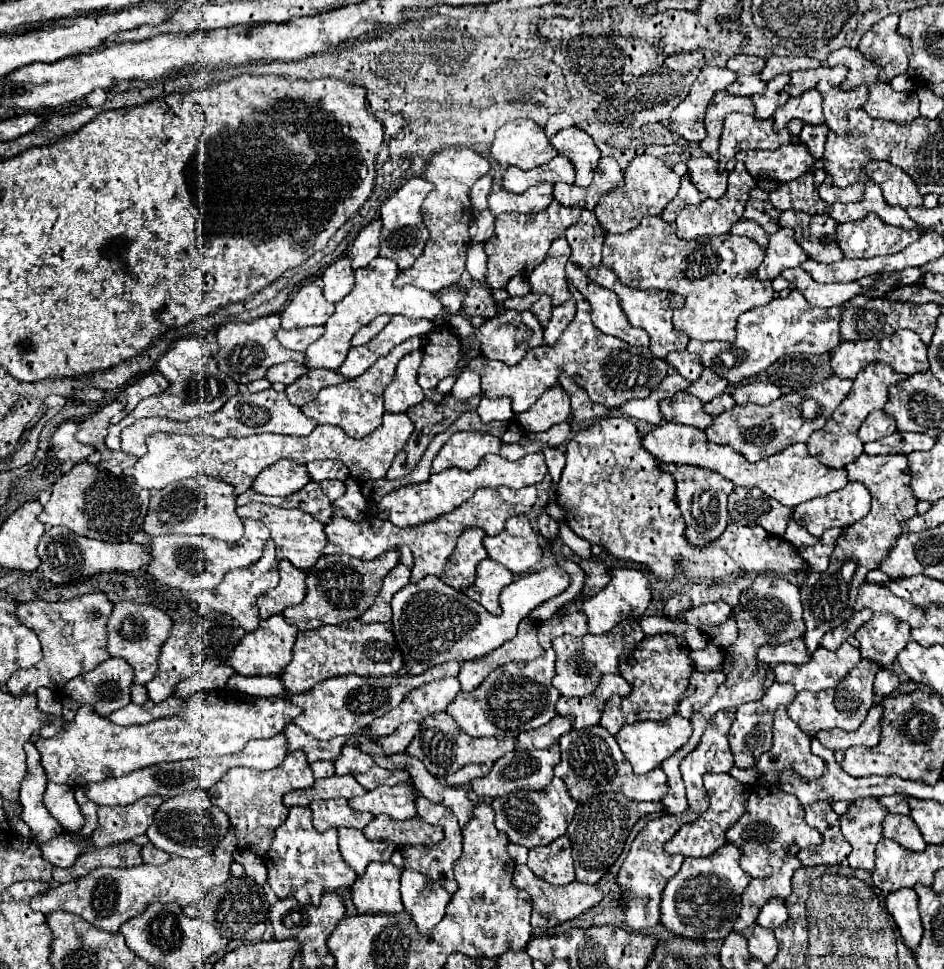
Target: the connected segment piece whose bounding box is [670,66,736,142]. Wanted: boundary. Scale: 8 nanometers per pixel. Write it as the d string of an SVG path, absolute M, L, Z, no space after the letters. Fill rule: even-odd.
M704 66L688 96L674 108L670 118L670 130L678 132L686 142L700 142L706 136L702 120L708 102L718 90L728 88L734 80L736 74L728 68Z

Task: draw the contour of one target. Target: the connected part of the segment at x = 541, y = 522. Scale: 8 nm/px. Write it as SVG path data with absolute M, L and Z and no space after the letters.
M546 514L538 516L538 530L548 542L558 536L558 528L560 528L560 524L556 520L552 520L550 516L546 516Z

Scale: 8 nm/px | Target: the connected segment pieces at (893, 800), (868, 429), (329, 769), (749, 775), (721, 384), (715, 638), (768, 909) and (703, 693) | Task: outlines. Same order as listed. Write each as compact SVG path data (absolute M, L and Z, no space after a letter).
M894 794L894 796L880 796L876 800L878 800L878 804L886 806L890 814L908 814L908 810L910 810L906 800L902 796L898 796L898 794Z
M872 412L860 426L858 430L858 438L862 442L872 442L878 438L884 438L888 434L892 434L896 430L894 420L890 420L890 416L886 416L886 412Z
M320 760L312 764L312 772L316 778L328 778L328 776L334 776L334 766L330 760Z
M732 768L730 770L730 776L734 776L738 782L742 784L748 784L748 786L754 786L756 784L756 770L754 768L746 768L746 770L740 770L740 768Z
M706 368L702 372L702 376L694 384L690 384L690 388L686 392L697 397L702 403L707 403L715 397L720 396L722 392L726 392L728 384L730 382L726 378L718 376L712 368Z
M734 614L730 616L730 620L726 620L726 624L714 624L710 628L700 628L700 630L706 636L708 644L712 644L724 652L738 640L738 626L734 622Z
M770 900L770 904L762 906L762 912L758 914L756 924L774 930L774 928L782 926L786 922L786 918L788 918L788 912L784 906L784 900Z
M720 668L712 670L712 672L694 670L690 676L690 686L694 688L694 692L678 704L678 716L686 716L690 720L690 716L694 716L694 712L698 712L698 708L708 704L708 700L714 696L716 688L724 680L726 680L726 674Z

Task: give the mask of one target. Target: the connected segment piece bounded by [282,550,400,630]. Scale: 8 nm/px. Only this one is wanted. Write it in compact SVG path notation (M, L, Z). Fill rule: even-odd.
M388 550L370 562L356 560L348 554L320 556L318 562L314 564L314 568L310 568L308 576L306 576L306 590L308 590L306 598L302 600L302 604L286 608L282 612L284 620L288 624L294 624L298 630L312 630L312 628L306 628L306 626L310 626L312 618L320 626L342 624L346 620L360 618L374 604L374 600L382 588L382 580L398 564L398 556L400 556L398 550Z

